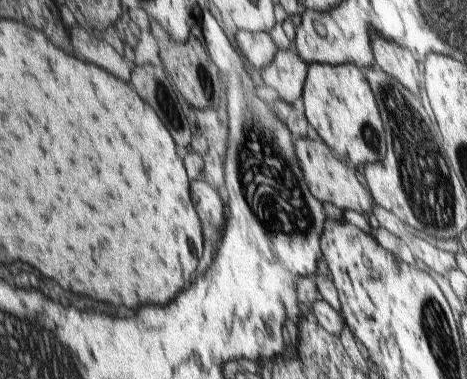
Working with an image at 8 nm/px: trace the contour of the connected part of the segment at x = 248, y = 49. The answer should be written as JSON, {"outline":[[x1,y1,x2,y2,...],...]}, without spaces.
{"outline":[[239,29,236,33,236,40,248,62,261,71,274,62,276,53,279,51,269,33,253,33]]}

